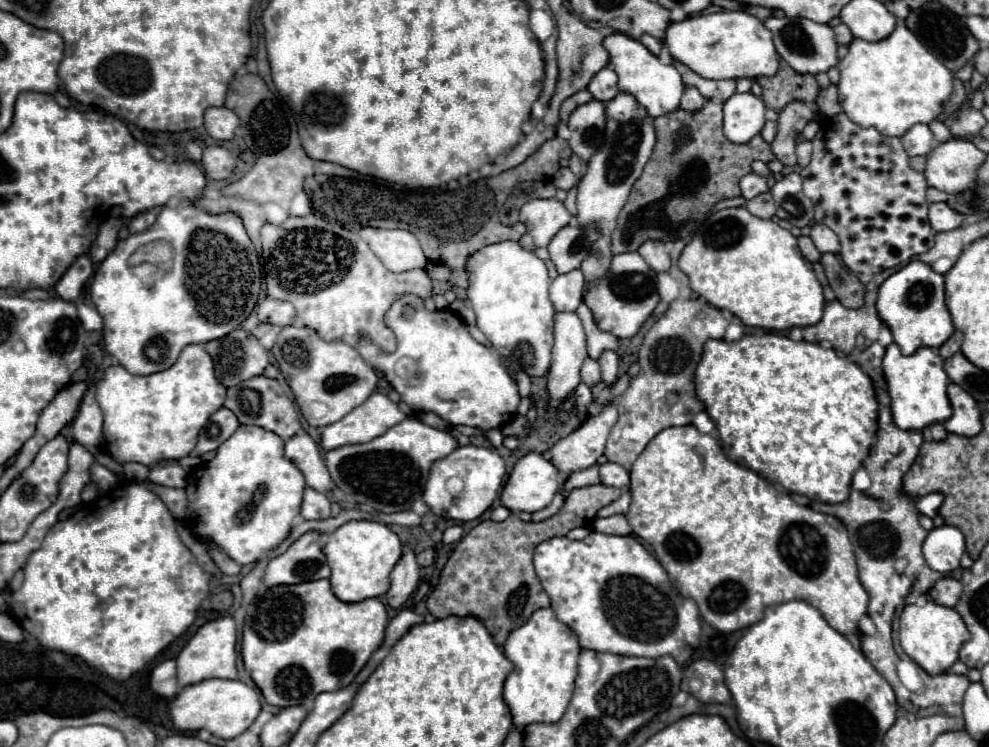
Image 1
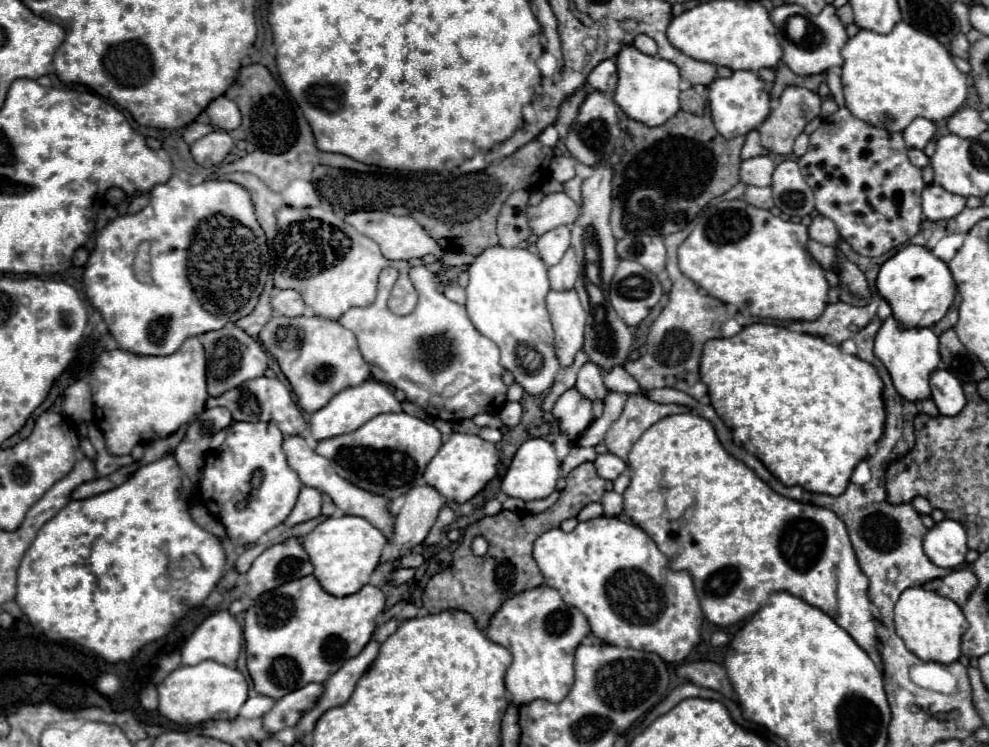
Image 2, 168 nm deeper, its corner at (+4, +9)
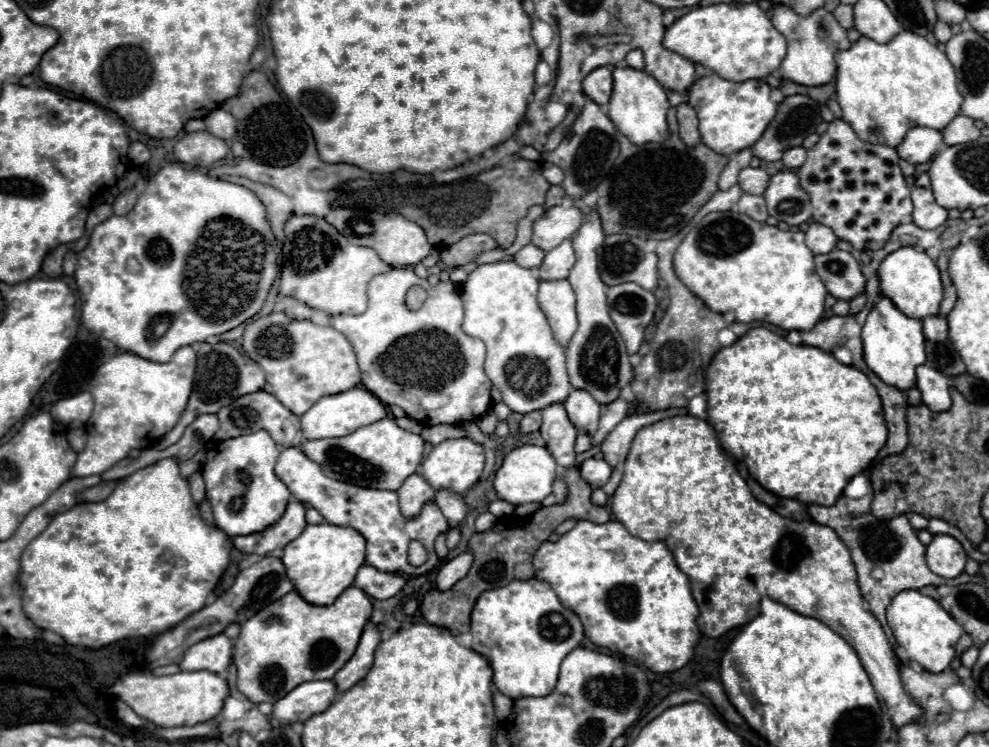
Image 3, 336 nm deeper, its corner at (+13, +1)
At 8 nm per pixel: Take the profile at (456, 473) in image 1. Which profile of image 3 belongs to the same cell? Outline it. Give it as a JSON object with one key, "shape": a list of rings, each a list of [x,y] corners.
{"shape":[[[446,439],[432,449],[432,453],[422,463],[422,477],[432,485],[434,491],[450,489],[454,493],[464,493],[474,487],[484,469],[484,447],[470,439]]]}

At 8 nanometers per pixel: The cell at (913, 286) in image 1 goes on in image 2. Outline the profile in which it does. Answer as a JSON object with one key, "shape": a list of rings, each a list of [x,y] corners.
{"shape":[[[905,245],[881,265],[877,291],[889,301],[901,327],[927,327],[939,321],[951,307],[955,297],[955,281],[947,263],[935,257],[929,247]]]}

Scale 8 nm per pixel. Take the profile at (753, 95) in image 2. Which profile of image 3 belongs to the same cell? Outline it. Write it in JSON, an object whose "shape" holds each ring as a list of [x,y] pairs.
{"shape":[[[710,73],[694,81],[688,89],[688,103],[696,109],[700,119],[700,137],[704,145],[712,151],[732,157],[740,149],[752,147],[772,121],[776,113],[776,103],[770,99],[770,87],[760,79],[750,79],[744,83],[734,83]]]}

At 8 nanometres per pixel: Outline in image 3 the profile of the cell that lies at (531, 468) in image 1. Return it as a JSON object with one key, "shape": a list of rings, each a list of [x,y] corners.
{"shape":[[[522,445],[522,447],[512,449],[504,457],[504,463],[496,471],[496,477],[494,477],[494,489],[500,499],[504,499],[512,505],[540,503],[544,497],[550,495],[554,477],[556,477],[556,461],[548,453],[548,449],[538,447],[538,445]]]}

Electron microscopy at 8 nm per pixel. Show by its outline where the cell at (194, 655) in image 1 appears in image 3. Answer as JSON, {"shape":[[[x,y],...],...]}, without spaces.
{"shape":[[[218,633],[188,647],[180,661],[180,669],[182,671],[206,669],[224,675],[230,661],[232,661],[232,641],[224,633]]]}

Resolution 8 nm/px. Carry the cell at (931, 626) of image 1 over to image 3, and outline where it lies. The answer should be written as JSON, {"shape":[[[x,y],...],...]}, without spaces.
{"shape":[[[902,591],[888,605],[886,617],[898,647],[904,649],[910,661],[920,663],[920,667],[930,673],[942,673],[950,667],[950,661],[956,655],[956,643],[964,629],[954,621],[950,613],[942,609],[938,601],[922,595],[920,591]]]}

